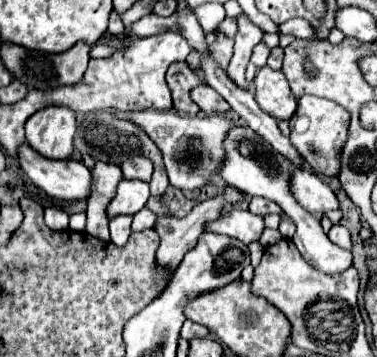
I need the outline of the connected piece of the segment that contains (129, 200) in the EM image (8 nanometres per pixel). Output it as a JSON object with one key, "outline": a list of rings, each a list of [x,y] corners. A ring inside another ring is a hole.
{"outline":[[[122,180],[118,186],[116,196],[112,198],[112,202],[106,208],[108,220],[122,216],[122,214],[136,214],[138,210],[144,208],[146,200],[150,196],[148,184],[140,182],[140,180]]]}

